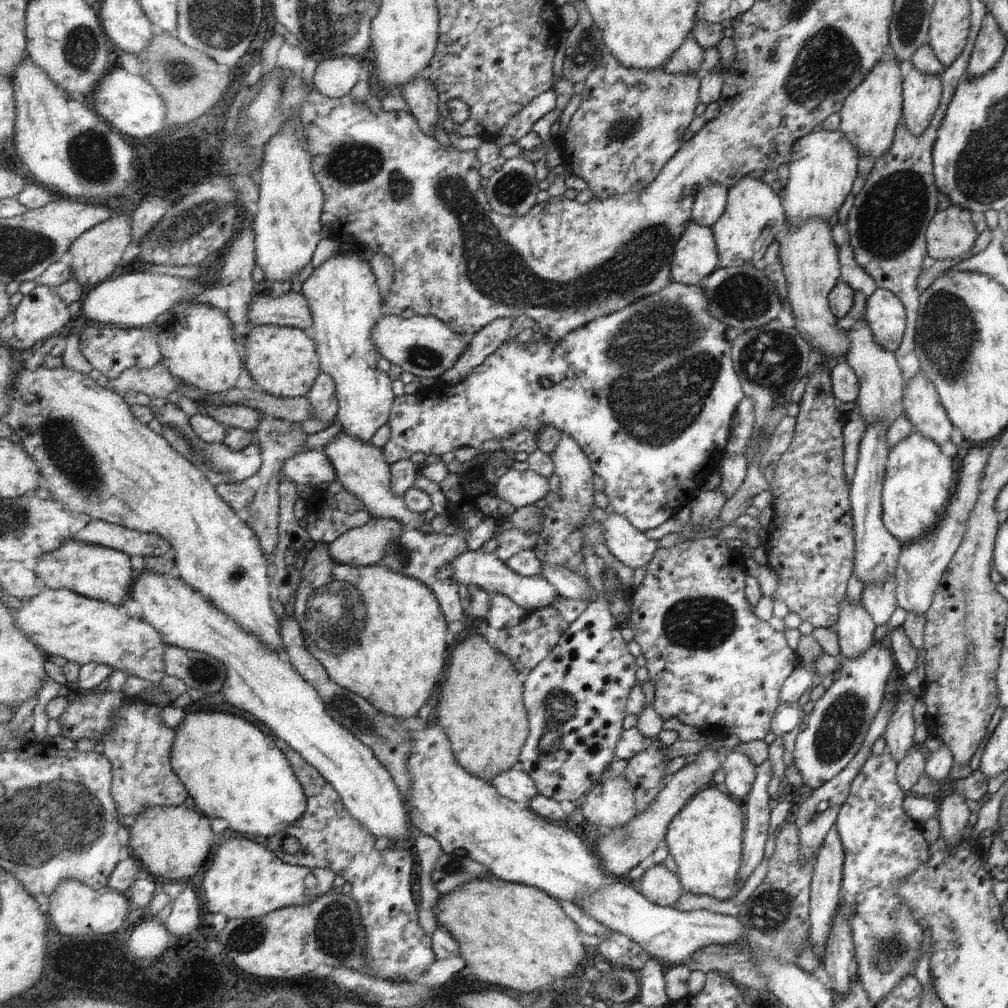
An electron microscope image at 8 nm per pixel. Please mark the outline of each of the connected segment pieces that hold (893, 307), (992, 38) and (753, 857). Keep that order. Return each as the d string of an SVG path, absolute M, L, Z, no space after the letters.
M880 287L867 299L865 324L873 340L884 351L895 353L907 328L904 306L892 292Z
M987 13L982 20L978 37L975 39L965 76L981 78L992 71L1004 54L1006 46L1005 37L1001 36L993 17Z
M767 759L756 768L755 782L752 791L748 794L748 800L746 800L748 824L745 836L745 860L740 870L740 876L737 878L739 891L764 857L770 816L769 799L771 797L768 793L768 785L774 776L770 760Z

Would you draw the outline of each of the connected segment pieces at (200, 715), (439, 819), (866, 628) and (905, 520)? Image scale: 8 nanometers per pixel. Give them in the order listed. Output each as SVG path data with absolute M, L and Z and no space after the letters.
M195 711L189 712L184 720L184 724L180 728L176 729L178 732L178 738L176 738L174 753L172 756L172 762L175 767L175 771L179 773L180 778L184 781L184 784L188 787L188 792L191 792L191 796L195 799L196 806L199 810L205 812L211 818L224 818L230 824L233 830L240 832L240 834L252 834L252 836L264 836L264 838L272 838L276 834L286 830L289 825L296 823L308 810L308 798L307 790L304 788L302 782L300 782L299 776L296 774L294 765L287 753L280 748L274 735L264 734L257 725L248 722L236 714L222 712L222 711Z
M430 726L430 728L422 730L422 732L416 732L416 730L414 730L412 736L414 736L414 740L416 740L416 742L414 742L414 752L410 752L410 754L414 754L414 756L408 760L408 768L410 768L410 774L412 774L412 798L407 798L412 822L421 831L439 840L448 854L468 854L474 858L474 860L480 862L480 864L488 866L490 872L493 872L495 876L510 882L520 882L522 884L530 884L530 886L538 886L538 888L546 890L550 896L577 905L580 904L580 902L584 902L584 900L588 900L592 894L600 892L602 888L620 882L618 876L610 874L610 872L602 866L602 860L600 860L600 858L594 854L594 850L580 838L581 834L576 834L576 832L566 829L564 826L560 826L560 824L554 824L554 822L544 818L544 816L540 816L540 813L537 813L532 807L518 804L518 802L504 796L503 793L501 793L491 782L488 782L488 780L484 780L484 778L480 780L480 778L472 776L468 770L460 768L460 764L458 764L458 760L456 760L456 756L454 756L454 750L452 750L452 742L448 740L448 736L446 736L442 730L438 730L436 726Z
M846 598L841 603L839 620L834 627L841 654L848 659L866 654L873 646L876 628L861 604L851 604Z
M914 431L889 452L882 490L882 521L891 536L902 544L912 543L936 528L937 517L946 511L956 493L956 462Z

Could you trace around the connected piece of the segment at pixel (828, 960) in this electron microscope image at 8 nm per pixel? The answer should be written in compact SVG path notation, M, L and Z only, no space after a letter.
M842 904L835 915L834 925L826 945L822 963L832 979L831 991L833 995L846 997L850 993L849 985L853 976L854 946Z

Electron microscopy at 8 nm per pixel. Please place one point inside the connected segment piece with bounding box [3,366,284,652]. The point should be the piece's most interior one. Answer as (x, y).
(96, 457)

